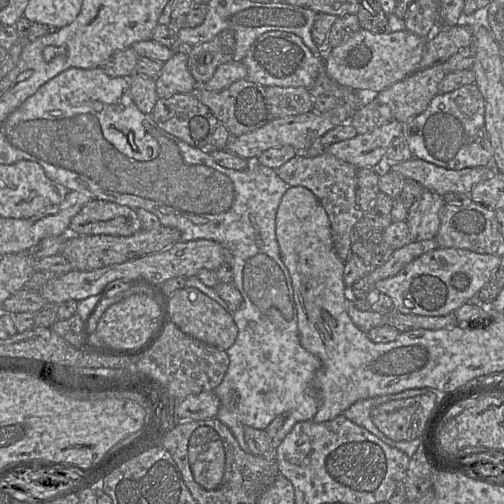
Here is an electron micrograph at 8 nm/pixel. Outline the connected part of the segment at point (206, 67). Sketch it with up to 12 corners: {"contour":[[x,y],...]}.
{"contour":[[224,30],[185,48],[188,68],[204,85],[221,64],[232,61],[235,36]]}

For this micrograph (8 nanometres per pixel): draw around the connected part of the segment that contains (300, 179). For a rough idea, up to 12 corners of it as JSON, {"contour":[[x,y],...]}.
{"contour":[[328,152],[297,154],[274,170],[305,187],[329,217],[335,251],[346,262],[358,169]]}

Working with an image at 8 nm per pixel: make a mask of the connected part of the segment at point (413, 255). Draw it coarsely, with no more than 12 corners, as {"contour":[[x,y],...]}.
{"contour":[[435,238],[394,250],[384,265],[366,275],[370,294],[378,281],[395,276],[410,262],[438,248]]}

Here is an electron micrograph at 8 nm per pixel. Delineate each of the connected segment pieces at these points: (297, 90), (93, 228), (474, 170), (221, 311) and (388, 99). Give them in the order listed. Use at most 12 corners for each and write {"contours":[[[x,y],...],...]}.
{"contours":[[[265,87],[274,119],[313,110],[305,87]],[[90,200],[71,220],[71,235],[130,236],[135,210]],[[419,158],[390,170],[425,190],[470,193],[493,166],[450,170]],[[194,287],[169,297],[183,333],[227,351],[238,328],[231,314]],[[445,62],[419,69],[375,99],[406,124],[426,110]]]}

